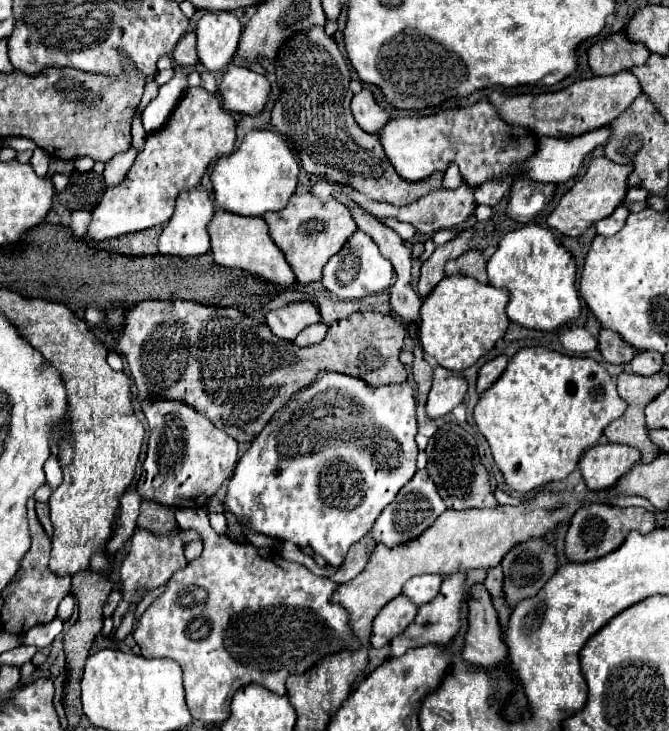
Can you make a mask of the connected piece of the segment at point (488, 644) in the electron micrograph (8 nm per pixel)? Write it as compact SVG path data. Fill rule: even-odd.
M474 584L468 598L468 632L462 658L474 666L488 668L504 662L506 650L492 596L482 584Z

